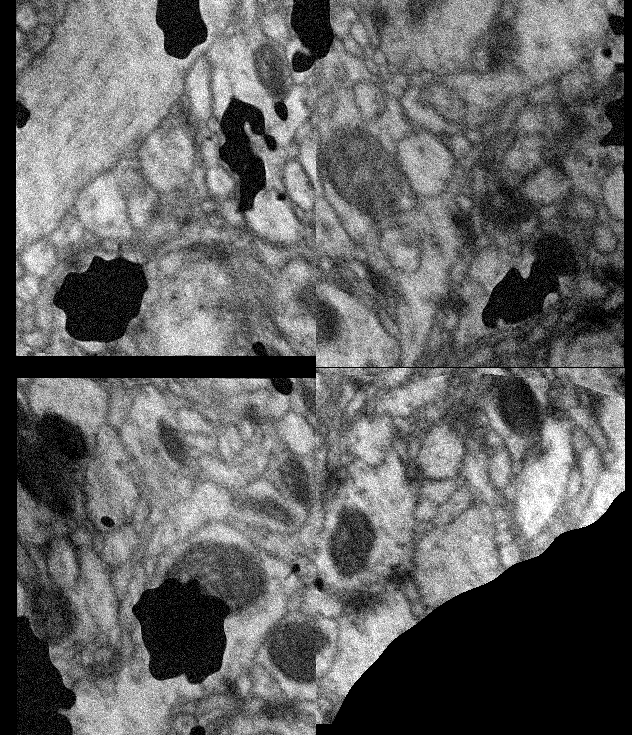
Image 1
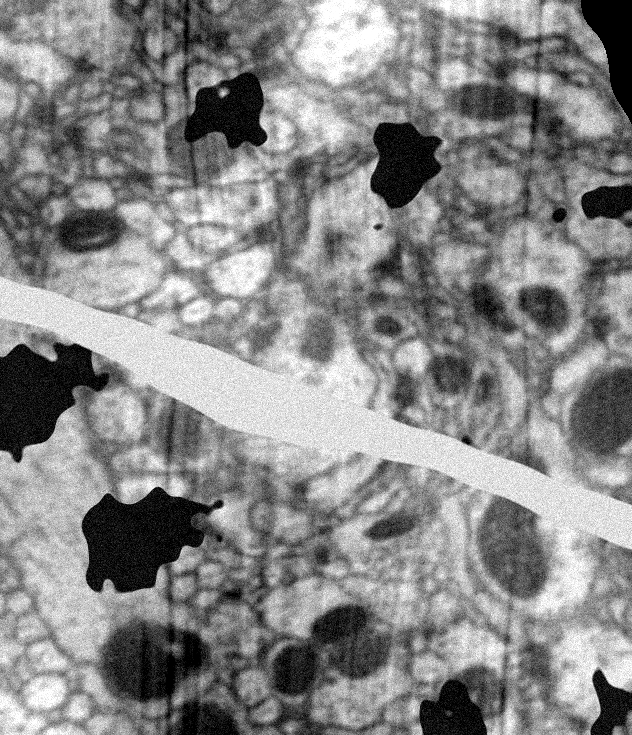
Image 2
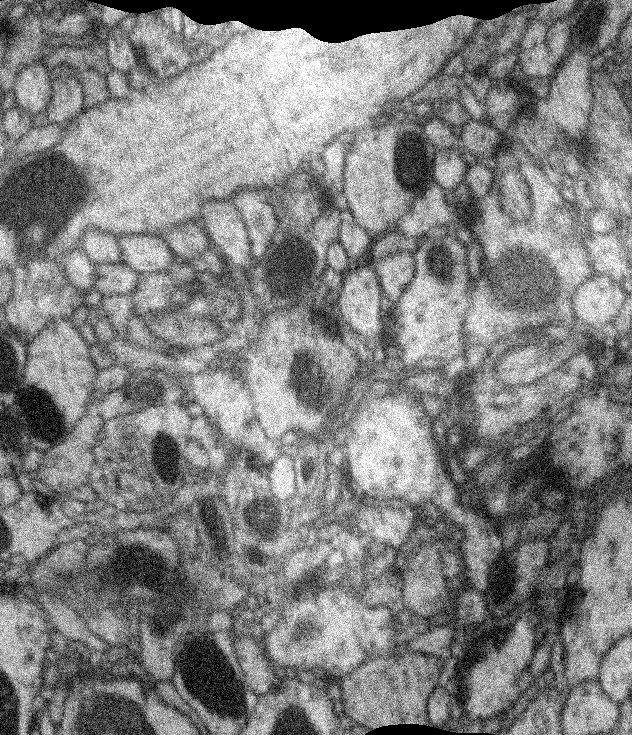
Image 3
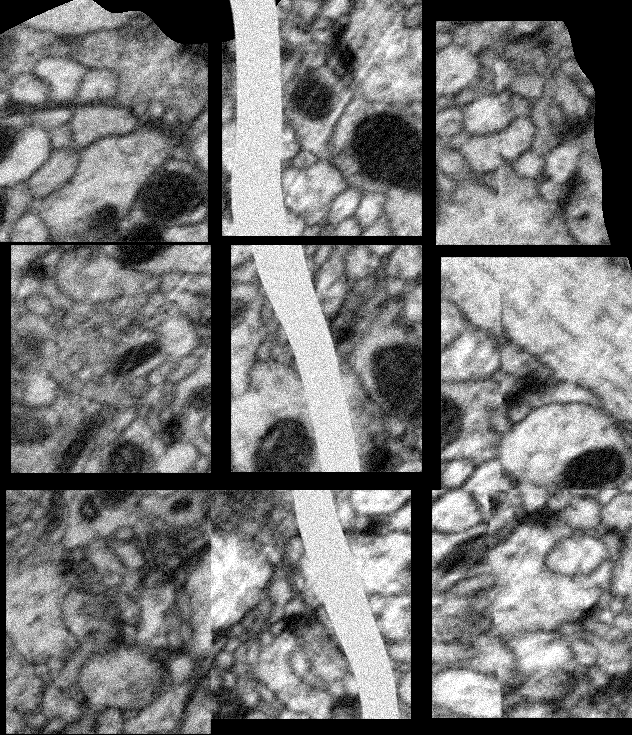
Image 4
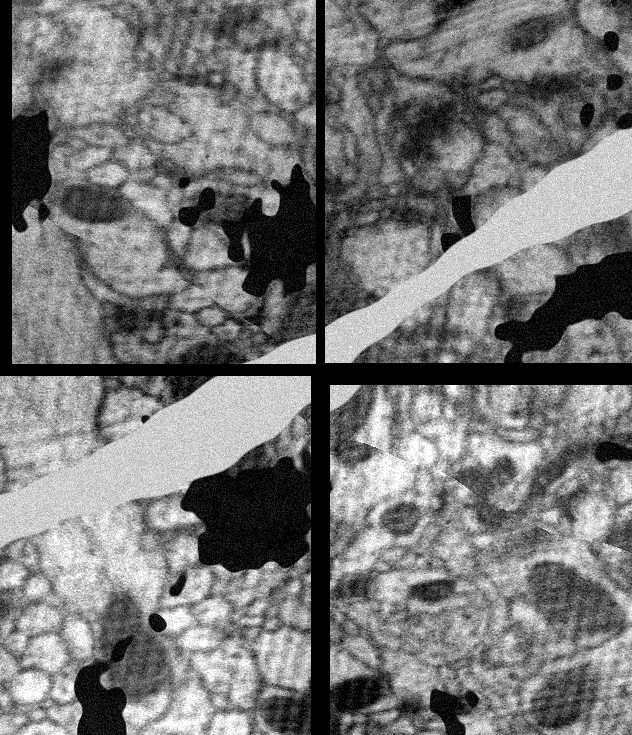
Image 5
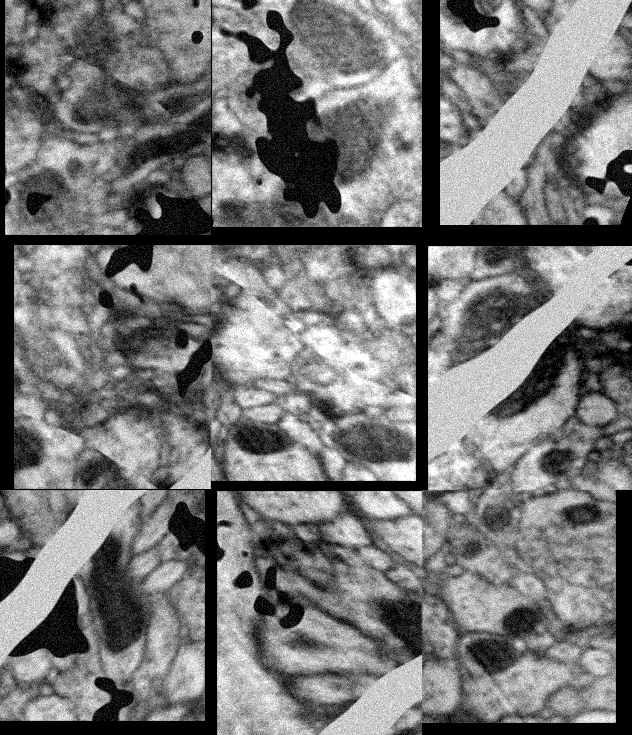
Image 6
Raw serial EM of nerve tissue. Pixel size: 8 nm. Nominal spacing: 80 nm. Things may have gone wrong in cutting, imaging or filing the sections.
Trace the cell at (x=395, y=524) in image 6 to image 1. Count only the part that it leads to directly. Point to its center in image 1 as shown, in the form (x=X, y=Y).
(x=272, y=218)

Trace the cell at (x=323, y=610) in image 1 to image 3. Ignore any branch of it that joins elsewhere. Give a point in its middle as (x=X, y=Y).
(x=260, y=676)

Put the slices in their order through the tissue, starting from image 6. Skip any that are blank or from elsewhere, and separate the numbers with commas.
6, 5, 4, 3, 2, 1

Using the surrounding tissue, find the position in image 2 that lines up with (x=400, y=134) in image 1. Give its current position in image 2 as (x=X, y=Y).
(x=179, y=94)

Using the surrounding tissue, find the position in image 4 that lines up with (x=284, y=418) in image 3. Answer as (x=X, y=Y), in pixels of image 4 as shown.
(x=235, y=429)

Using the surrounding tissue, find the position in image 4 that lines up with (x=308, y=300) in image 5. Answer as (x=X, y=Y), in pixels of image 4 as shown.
(x=274, y=500)

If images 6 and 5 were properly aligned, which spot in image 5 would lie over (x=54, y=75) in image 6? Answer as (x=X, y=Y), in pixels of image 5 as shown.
(x=478, y=342)

